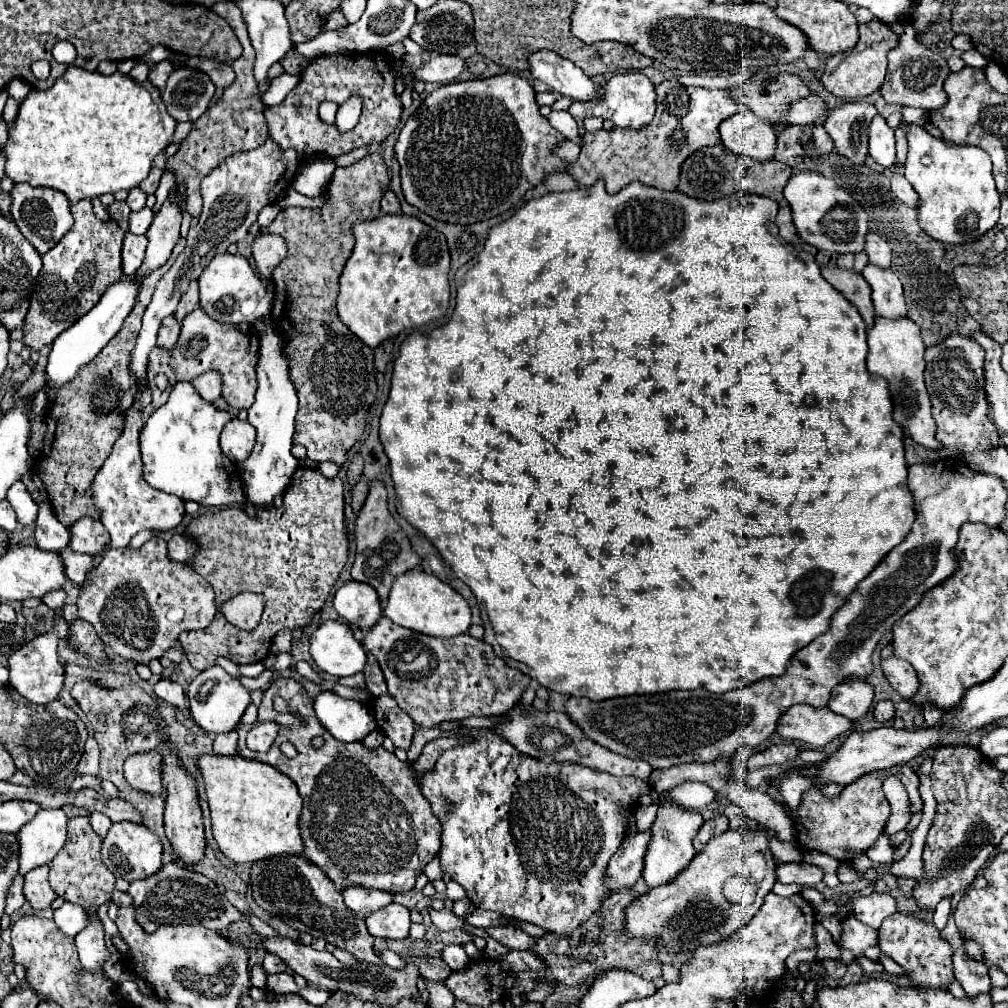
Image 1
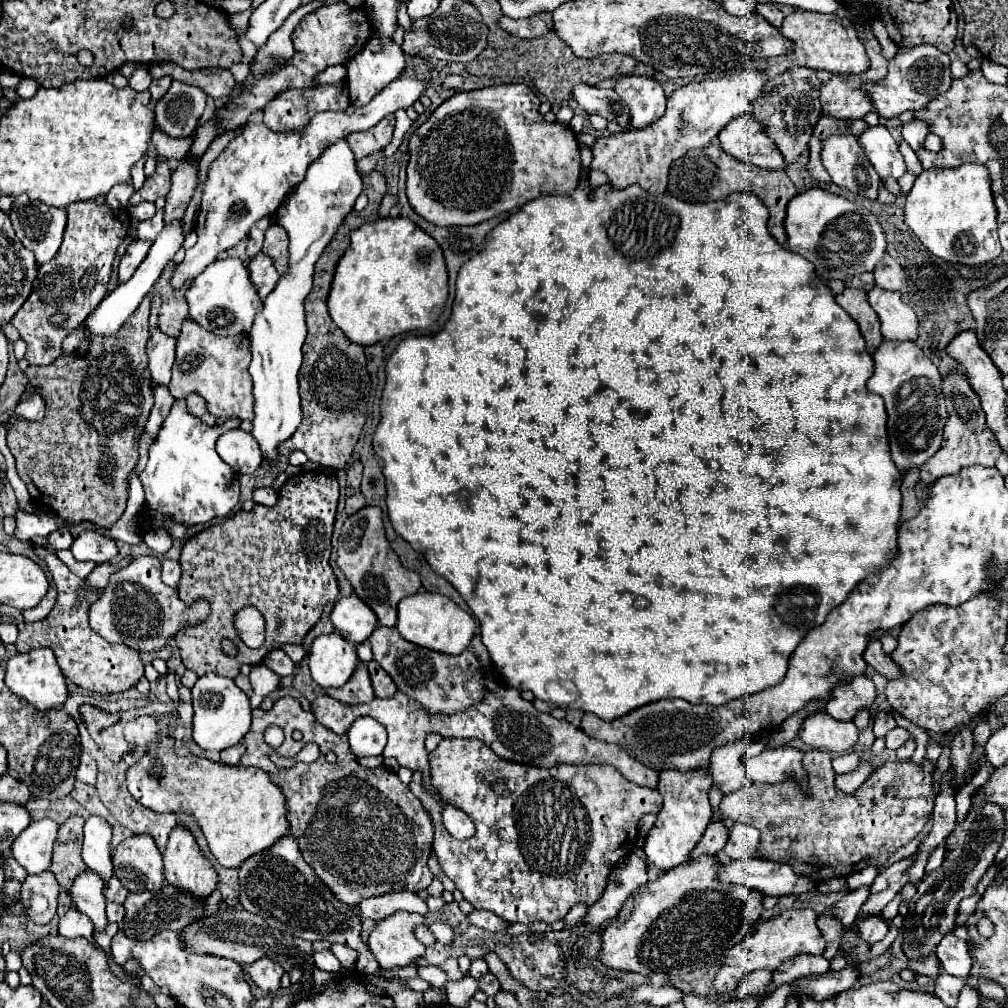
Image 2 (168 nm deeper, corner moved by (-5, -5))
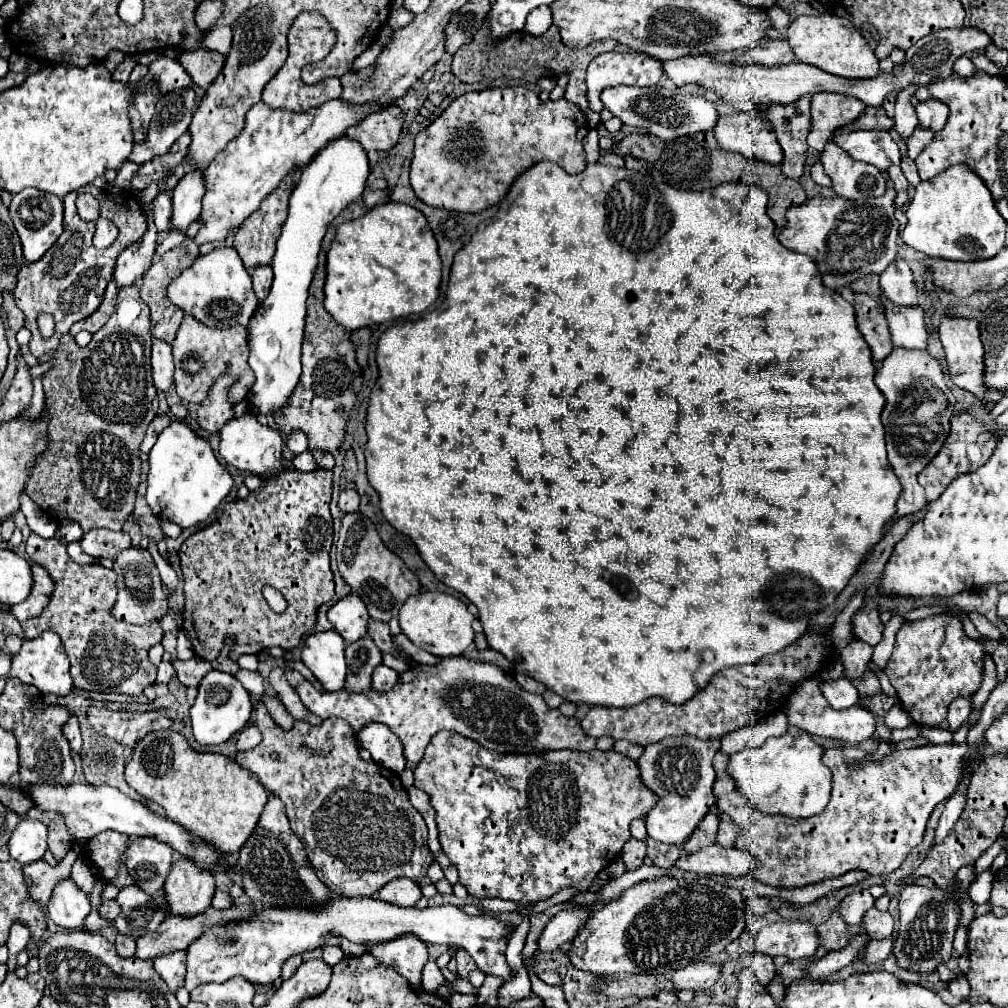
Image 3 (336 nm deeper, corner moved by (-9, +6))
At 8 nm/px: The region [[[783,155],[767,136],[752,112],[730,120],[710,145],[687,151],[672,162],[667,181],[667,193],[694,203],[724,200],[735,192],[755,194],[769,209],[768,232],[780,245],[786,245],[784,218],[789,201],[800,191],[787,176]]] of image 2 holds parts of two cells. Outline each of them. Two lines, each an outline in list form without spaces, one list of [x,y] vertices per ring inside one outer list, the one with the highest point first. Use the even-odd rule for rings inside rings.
[[[752,112],[730,120],[715,140],[721,150],[739,158],[740,161],[766,170],[780,170],[786,167],[777,145],[767,136]]]
[[[714,140],[704,148],[687,151],[684,156],[672,162],[667,181],[667,193],[680,200],[694,203],[724,200],[735,192],[755,194],[760,202],[769,209],[768,232],[780,245],[786,245],[784,218],[789,201],[799,195],[800,191],[787,176],[785,169],[766,170],[748,162],[740,161],[721,150]]]

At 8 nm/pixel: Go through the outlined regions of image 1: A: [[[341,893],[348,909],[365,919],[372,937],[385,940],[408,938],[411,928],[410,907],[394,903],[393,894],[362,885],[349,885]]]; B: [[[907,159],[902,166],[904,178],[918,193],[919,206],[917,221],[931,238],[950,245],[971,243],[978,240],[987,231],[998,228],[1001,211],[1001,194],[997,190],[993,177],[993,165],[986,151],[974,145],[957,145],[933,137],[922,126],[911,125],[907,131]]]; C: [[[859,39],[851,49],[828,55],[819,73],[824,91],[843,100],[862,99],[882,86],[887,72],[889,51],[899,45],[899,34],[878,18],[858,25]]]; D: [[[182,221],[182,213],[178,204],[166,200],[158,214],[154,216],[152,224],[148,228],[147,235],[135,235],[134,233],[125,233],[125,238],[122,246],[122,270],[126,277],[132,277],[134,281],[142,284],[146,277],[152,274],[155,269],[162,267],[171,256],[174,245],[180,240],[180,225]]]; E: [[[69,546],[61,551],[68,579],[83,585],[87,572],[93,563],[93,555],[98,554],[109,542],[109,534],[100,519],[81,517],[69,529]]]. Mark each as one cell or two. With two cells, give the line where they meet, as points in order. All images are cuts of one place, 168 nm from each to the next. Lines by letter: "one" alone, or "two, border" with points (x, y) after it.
A: two, border (392, 902), (377, 908), (364, 918)
B: one
C: one
D: two, border (147, 235), (148, 242), (144, 258), (132, 276)
E: two, border (68, 546), (75, 551), (84, 552), (92, 556)

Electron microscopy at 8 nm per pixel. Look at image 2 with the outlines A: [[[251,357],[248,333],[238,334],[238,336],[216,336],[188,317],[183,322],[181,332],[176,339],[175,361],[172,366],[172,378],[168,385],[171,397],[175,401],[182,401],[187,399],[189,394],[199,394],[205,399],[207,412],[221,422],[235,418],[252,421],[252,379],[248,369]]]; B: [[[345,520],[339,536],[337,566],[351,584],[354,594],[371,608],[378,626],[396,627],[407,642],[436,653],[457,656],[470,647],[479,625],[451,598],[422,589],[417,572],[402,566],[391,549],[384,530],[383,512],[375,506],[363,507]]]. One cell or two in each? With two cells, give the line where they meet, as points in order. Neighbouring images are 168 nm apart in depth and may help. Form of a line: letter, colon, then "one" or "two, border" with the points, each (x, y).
A: one
B: two, border (421, 589), (405, 597), (397, 605), (396, 626)

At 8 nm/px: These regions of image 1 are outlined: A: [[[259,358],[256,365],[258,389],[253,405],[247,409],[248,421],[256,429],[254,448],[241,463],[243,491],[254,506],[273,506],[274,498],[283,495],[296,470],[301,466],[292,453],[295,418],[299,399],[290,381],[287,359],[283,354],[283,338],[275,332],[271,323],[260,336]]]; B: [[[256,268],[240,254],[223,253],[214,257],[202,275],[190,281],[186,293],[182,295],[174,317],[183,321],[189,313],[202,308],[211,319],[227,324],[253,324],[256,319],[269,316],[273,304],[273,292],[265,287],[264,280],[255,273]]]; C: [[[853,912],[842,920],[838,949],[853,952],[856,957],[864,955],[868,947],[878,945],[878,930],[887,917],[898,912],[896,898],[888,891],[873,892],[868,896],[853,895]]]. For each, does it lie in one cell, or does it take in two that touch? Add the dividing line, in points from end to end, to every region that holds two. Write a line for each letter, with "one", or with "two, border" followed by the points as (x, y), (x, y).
A: one
B: two, border (196, 278), (198, 293), (200, 307)
C: two, border (852, 913), (859, 920), (876, 929)

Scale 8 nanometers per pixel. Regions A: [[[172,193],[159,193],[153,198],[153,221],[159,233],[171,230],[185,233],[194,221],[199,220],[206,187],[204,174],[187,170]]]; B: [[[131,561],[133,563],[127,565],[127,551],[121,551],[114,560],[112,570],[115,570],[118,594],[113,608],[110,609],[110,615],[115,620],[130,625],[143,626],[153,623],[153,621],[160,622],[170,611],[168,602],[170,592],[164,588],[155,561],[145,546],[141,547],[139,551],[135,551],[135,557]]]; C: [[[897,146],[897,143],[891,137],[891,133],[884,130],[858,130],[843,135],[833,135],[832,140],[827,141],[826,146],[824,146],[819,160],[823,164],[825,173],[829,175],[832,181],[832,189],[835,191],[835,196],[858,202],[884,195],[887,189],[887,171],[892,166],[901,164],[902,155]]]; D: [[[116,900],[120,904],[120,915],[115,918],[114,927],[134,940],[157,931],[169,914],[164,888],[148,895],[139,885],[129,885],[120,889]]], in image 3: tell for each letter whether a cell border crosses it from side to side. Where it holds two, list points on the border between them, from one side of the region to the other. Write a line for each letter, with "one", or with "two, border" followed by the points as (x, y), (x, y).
A: two, border (171, 193), (171, 212), (170, 230)
B: one
C: two, border (831, 140), (841, 146), (853, 158), (871, 162), (878, 168), (886, 171)
D: one

